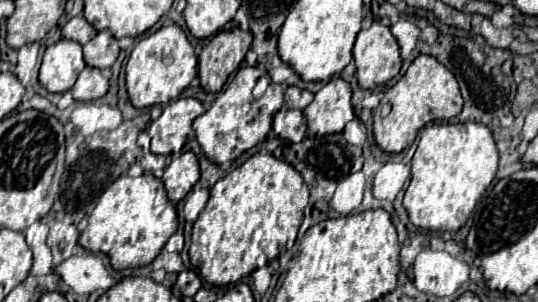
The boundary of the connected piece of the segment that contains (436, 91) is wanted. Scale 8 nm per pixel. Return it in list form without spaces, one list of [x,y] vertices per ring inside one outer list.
[[[418,56],[406,74],[384,92],[382,103],[389,105],[388,116],[376,114],[374,118],[374,140],[384,152],[402,152],[412,146],[420,128],[434,120],[448,120],[460,114],[462,96],[454,74],[440,64],[434,56]]]

